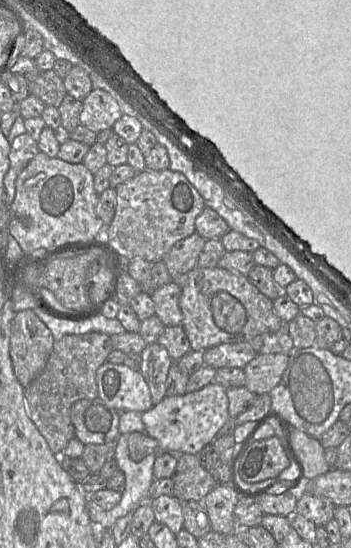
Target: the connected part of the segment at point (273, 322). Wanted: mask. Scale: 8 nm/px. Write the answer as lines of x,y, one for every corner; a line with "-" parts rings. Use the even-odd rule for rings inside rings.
214,268
192,269
181,281
179,306
181,326
194,351
206,351
224,343
250,342
261,334
272,334
286,327
274,312
273,300
262,294
245,275

